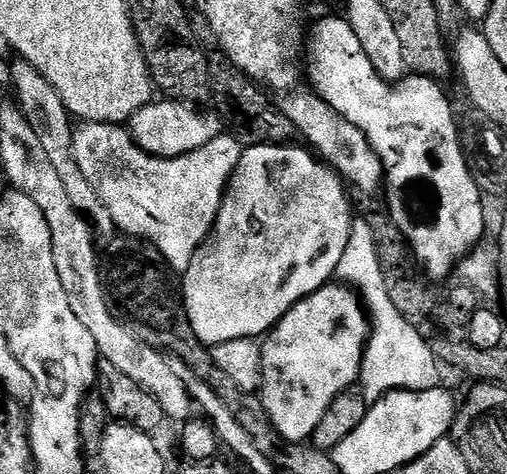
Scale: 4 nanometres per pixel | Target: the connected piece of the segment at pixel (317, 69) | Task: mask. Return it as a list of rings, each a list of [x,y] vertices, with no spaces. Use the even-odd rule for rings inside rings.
[[[328,16],[316,25],[311,25],[306,36],[306,80],[309,80],[311,91],[322,97],[331,108],[362,130],[376,151],[376,159],[382,165],[382,180],[388,184],[388,204],[386,211],[397,223],[411,259],[420,263],[429,281],[444,280],[453,275],[460,261],[485,236],[484,204],[480,201],[482,189],[476,183],[469,165],[465,149],[460,148],[460,132],[456,129],[456,116],[452,113],[452,104],[437,81],[428,76],[415,74],[405,75],[395,84],[383,80],[370,66],[370,58],[362,50],[362,42],[354,35],[354,30],[347,19]]]

